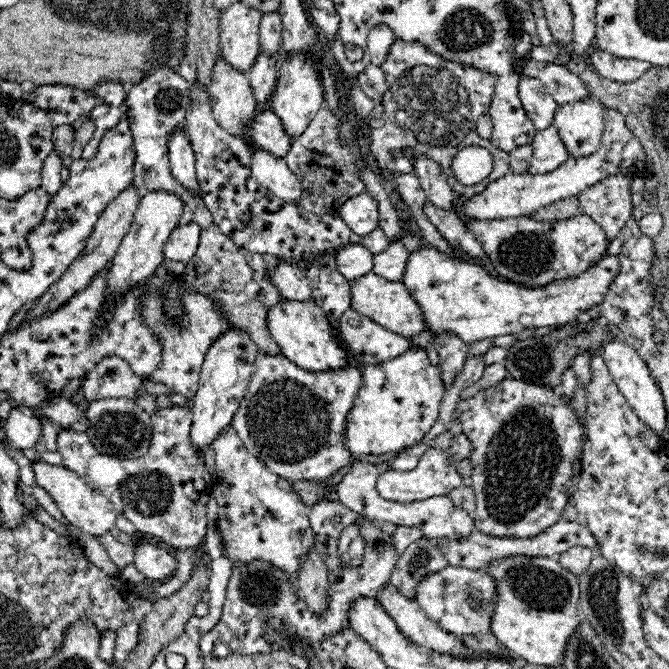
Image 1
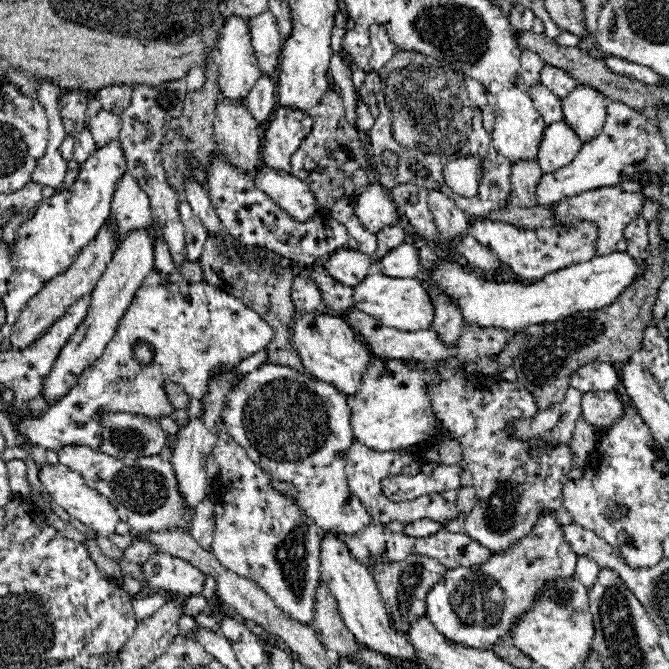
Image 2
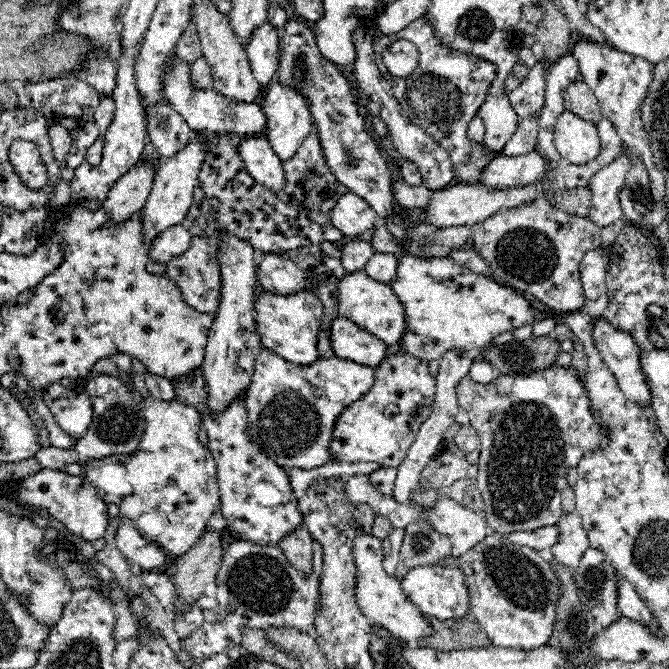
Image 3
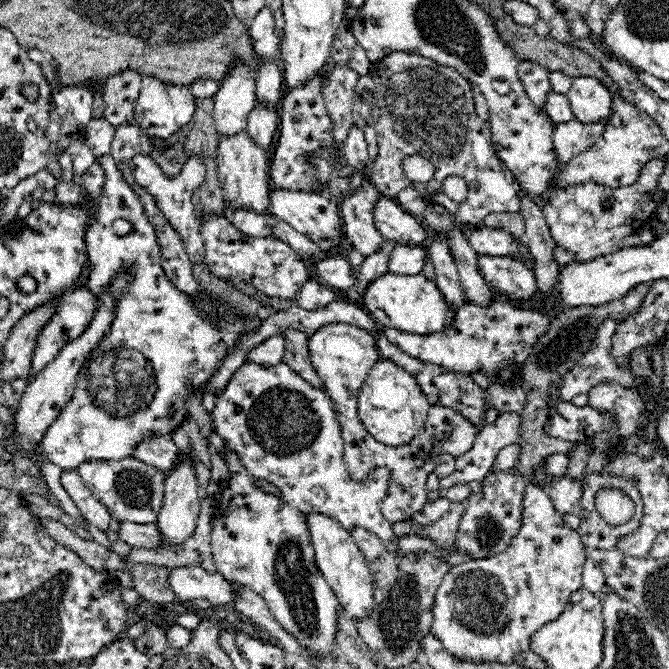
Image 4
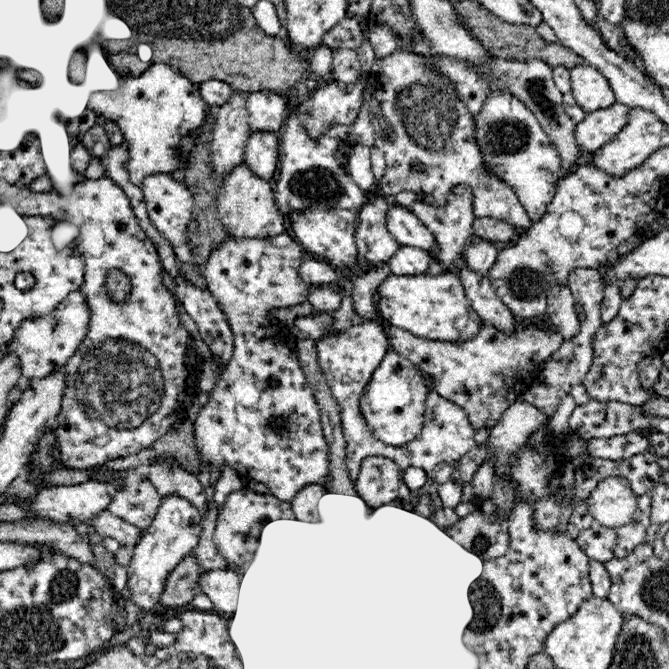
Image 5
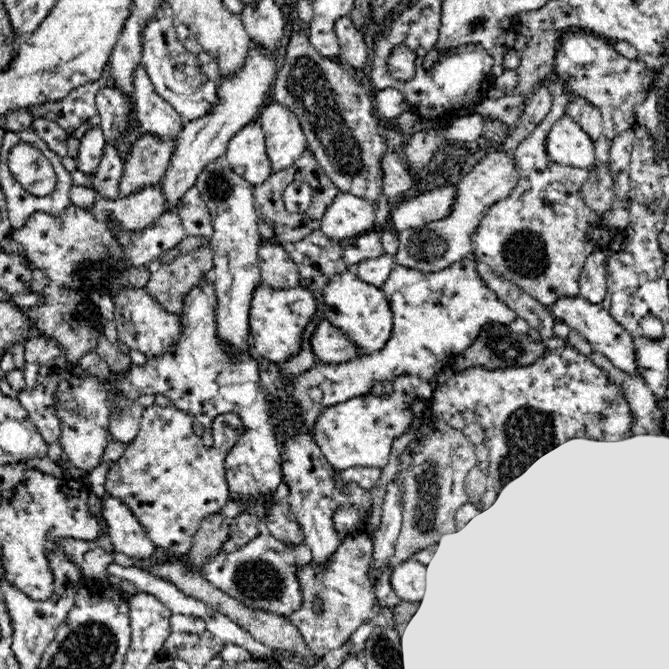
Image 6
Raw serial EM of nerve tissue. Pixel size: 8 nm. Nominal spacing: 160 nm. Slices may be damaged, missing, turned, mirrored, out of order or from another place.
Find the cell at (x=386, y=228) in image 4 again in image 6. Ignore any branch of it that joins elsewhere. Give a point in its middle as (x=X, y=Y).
(x=347, y=217)

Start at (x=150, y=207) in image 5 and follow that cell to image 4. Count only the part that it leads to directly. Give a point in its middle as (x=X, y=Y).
(x=174, y=196)

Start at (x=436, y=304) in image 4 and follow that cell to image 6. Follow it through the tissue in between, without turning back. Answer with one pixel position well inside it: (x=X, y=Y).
(x=361, y=310)

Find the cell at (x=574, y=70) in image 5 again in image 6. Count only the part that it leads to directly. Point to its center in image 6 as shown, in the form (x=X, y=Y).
(x=567, y=142)

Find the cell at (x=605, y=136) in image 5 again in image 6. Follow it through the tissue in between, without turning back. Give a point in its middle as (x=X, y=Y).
(x=433, y=247)

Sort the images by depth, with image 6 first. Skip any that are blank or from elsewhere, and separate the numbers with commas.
6, 3, 1, 2, 4, 5

